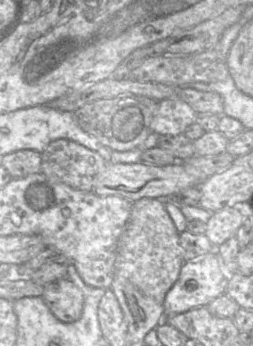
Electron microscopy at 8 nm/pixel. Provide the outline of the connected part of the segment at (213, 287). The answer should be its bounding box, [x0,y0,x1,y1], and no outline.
[165,250,229,319]

